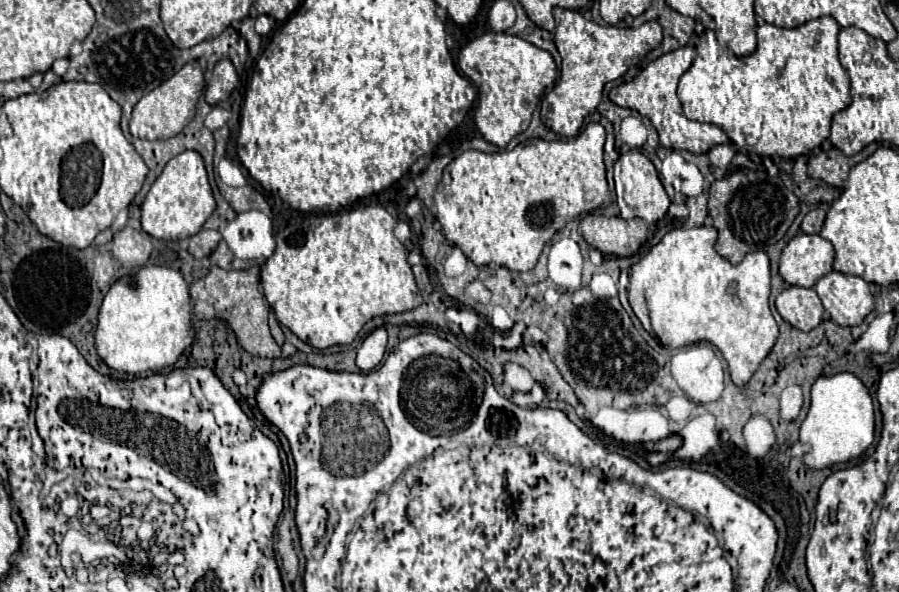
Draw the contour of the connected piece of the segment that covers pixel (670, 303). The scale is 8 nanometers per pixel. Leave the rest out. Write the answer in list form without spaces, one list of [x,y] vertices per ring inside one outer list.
[[[692,227],[692,229],[672,229],[668,231],[658,245],[654,245],[646,257],[632,265],[628,301],[640,323],[646,331],[656,335],[664,347],[676,349],[692,345],[698,341],[708,341],[716,345],[724,359],[728,361],[732,381],[742,387],[750,381],[758,365],[772,351],[778,325],[770,313],[768,295],[770,295],[770,263],[764,251],[748,253],[736,267],[728,259],[716,253],[716,229],[714,227]]]

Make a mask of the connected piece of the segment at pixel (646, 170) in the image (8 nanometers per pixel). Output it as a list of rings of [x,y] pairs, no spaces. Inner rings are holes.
[[[628,151],[628,153],[620,155],[620,159],[614,163],[614,183],[616,203],[622,219],[640,217],[648,223],[656,223],[666,215],[671,200],[668,199],[668,195],[658,179],[656,167],[640,151]]]

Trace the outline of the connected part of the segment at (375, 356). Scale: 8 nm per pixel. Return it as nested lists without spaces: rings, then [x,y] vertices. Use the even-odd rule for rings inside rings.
[[[380,327],[376,329],[374,333],[370,333],[366,337],[366,341],[362,343],[362,347],[358,349],[358,355],[356,355],[356,365],[362,369],[362,371],[372,371],[384,357],[384,351],[386,351],[386,341],[388,341],[388,335],[386,331]]]

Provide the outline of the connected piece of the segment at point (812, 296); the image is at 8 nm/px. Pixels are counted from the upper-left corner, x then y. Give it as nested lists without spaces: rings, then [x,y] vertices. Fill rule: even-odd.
[[[788,287],[776,297],[776,309],[784,321],[800,331],[814,329],[822,317],[824,307],[814,289],[806,287]]]

